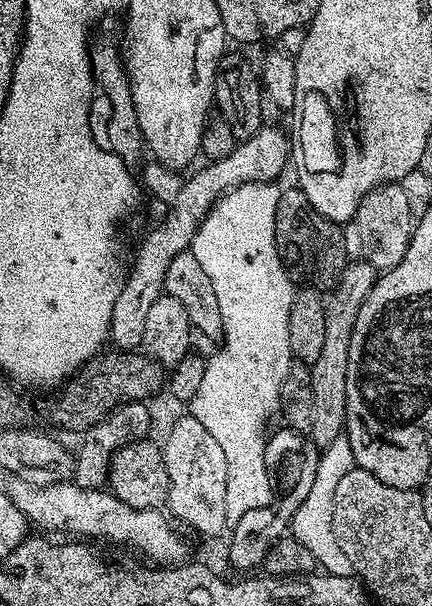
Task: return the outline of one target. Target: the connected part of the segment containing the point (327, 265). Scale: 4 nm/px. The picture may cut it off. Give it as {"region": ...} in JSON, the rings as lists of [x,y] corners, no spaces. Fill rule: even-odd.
{"region":[[[298,186],[284,187],[277,202],[275,220],[275,243],[283,265],[292,275],[304,278],[306,285],[319,292],[330,291],[343,275],[347,267],[349,255],[343,247],[343,234],[340,223],[330,222],[321,216],[312,205],[302,189]]]}

